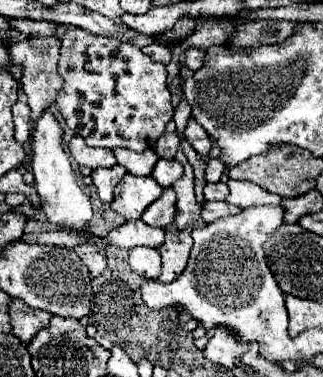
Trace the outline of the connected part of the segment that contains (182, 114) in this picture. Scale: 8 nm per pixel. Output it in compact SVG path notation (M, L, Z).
M181 98L181 102L179 102L177 108L175 108L175 116L173 116L173 120L175 120L175 124L177 124L177 134L179 134L179 136L183 136L183 132L185 132L185 124L189 122L189 118L191 118L189 104Z

